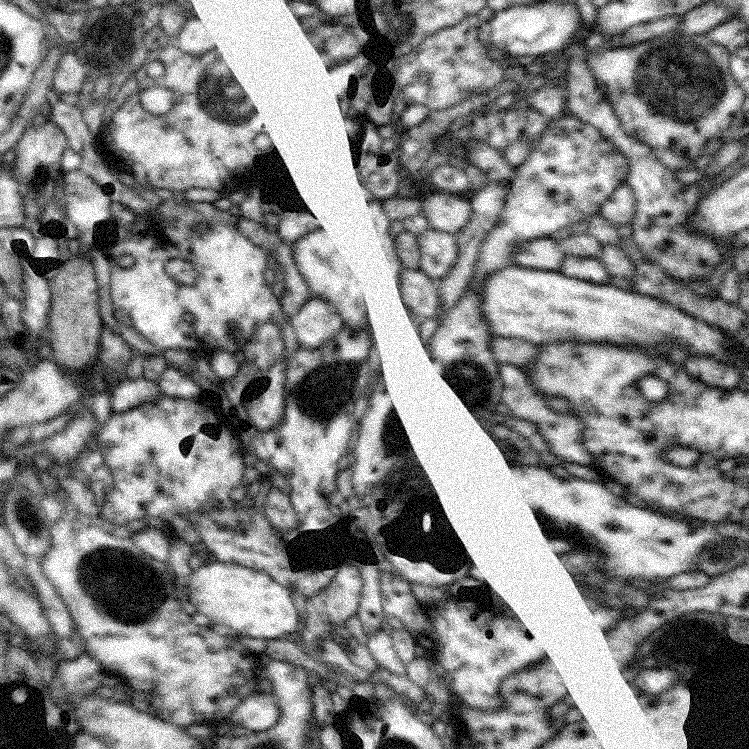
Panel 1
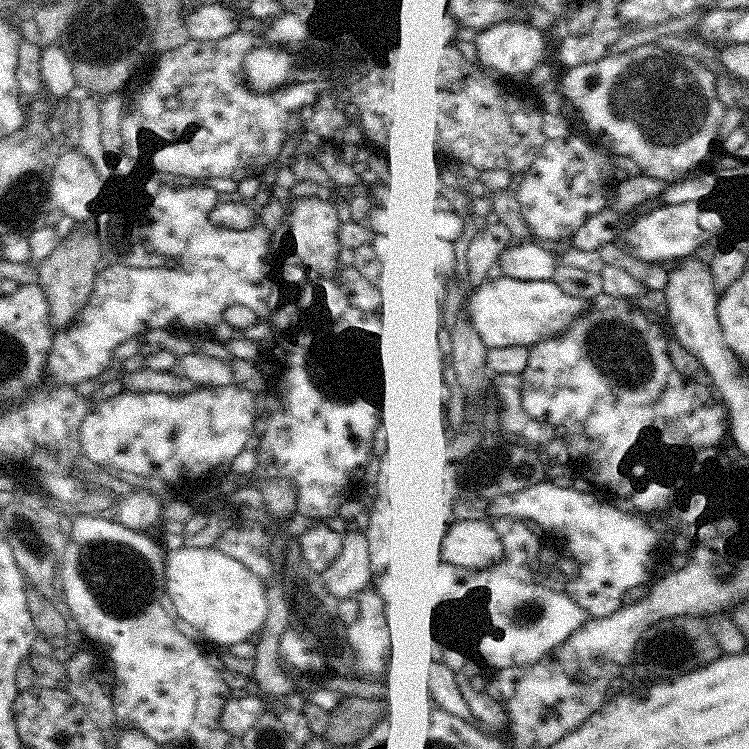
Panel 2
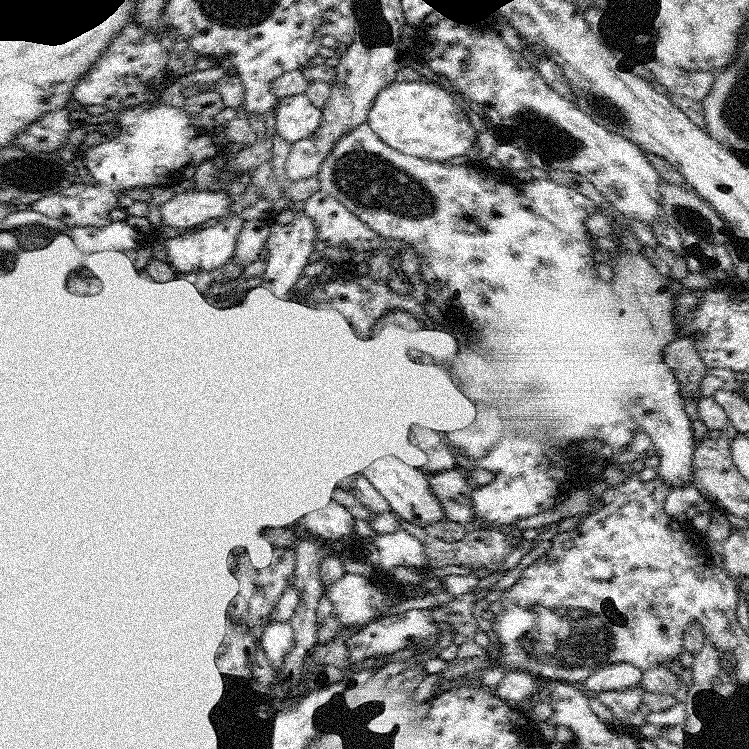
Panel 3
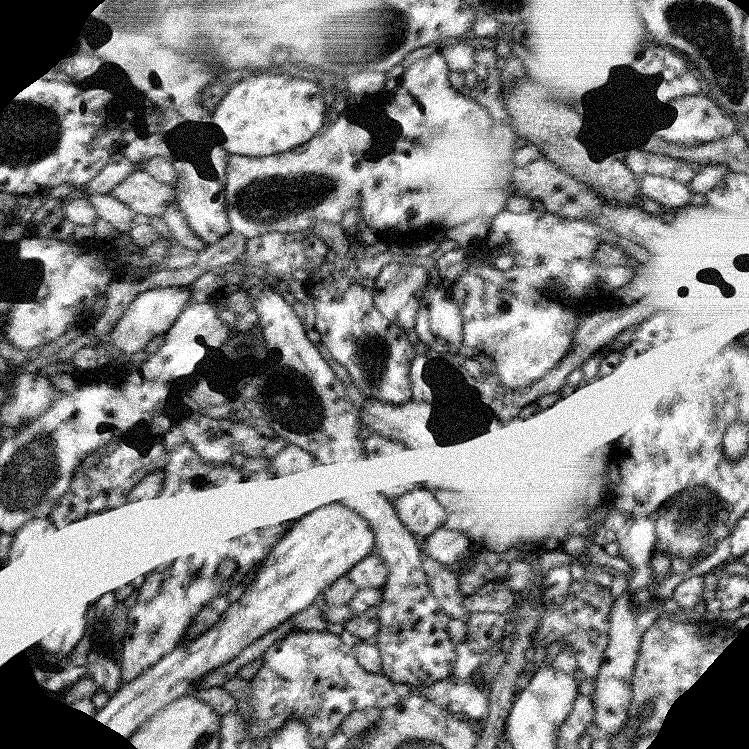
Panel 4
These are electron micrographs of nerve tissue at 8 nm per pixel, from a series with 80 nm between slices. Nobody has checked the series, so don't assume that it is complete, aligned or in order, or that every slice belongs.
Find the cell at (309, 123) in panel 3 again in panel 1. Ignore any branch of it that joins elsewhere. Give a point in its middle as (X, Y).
(382, 650)

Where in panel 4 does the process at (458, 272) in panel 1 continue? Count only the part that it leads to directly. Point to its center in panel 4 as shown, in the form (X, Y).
(442, 579)

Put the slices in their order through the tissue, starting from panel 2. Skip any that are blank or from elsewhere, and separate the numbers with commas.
2, 1, 4, 3

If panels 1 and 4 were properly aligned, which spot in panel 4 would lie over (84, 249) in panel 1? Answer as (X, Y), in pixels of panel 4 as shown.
(654, 230)

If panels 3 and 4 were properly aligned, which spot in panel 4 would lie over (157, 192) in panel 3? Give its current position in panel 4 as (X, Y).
(86, 333)

